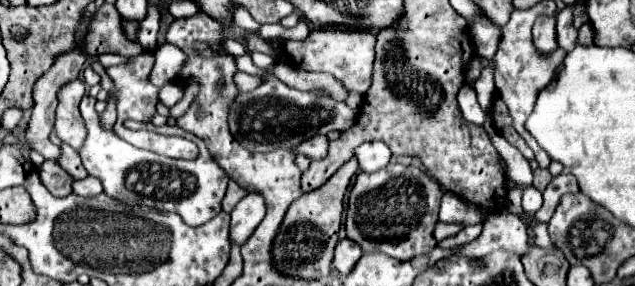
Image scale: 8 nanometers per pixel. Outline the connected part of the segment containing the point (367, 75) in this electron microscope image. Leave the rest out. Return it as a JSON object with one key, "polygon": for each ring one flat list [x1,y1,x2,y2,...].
{"polygon":[[314,29,304,41,284,41,286,53,292,57,292,65,306,71,330,73,340,79,350,91,366,93,372,83,372,63,374,63,374,43,376,37,368,31,340,31,340,29]]}

